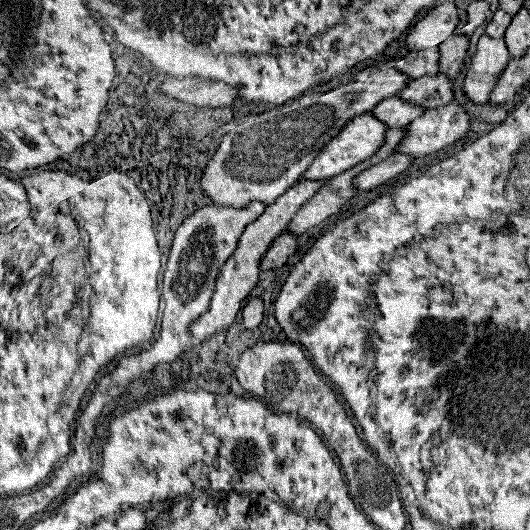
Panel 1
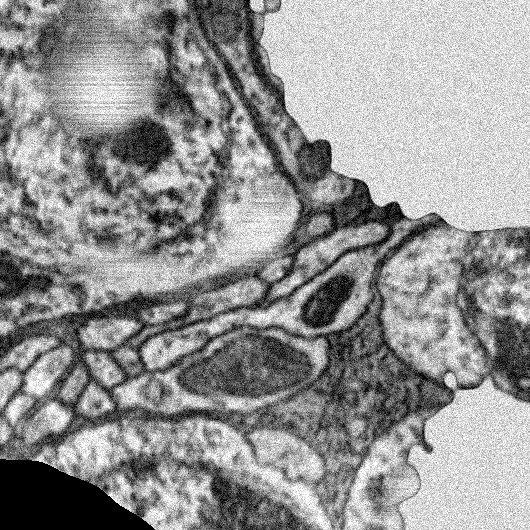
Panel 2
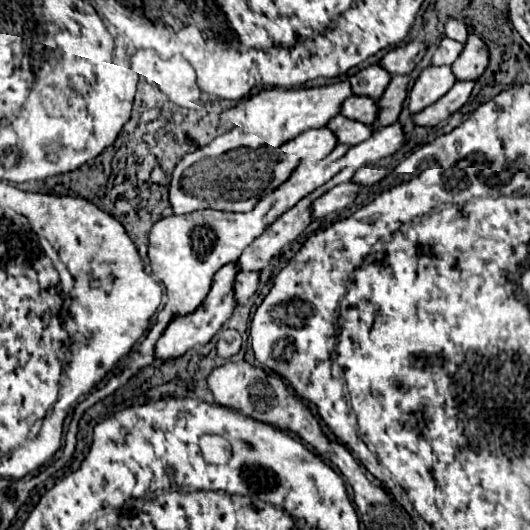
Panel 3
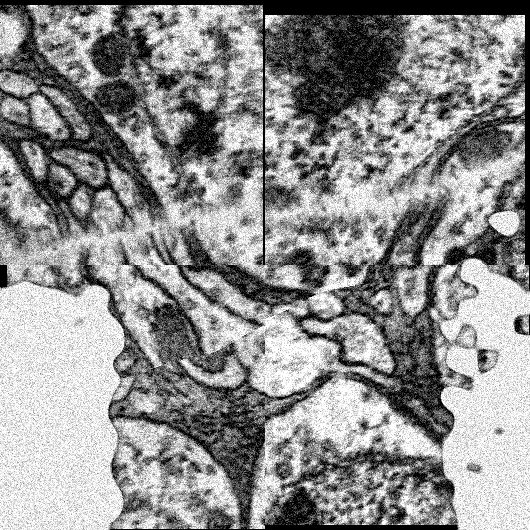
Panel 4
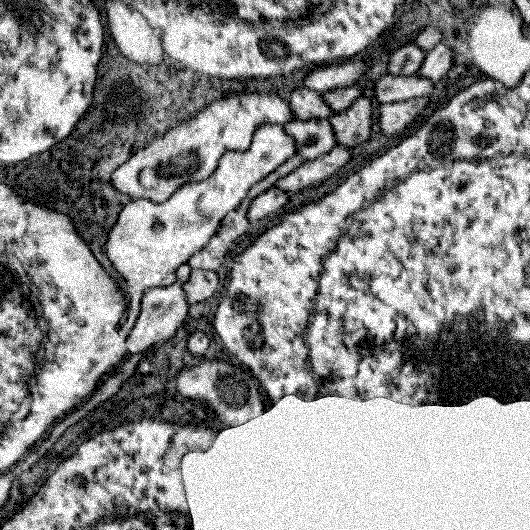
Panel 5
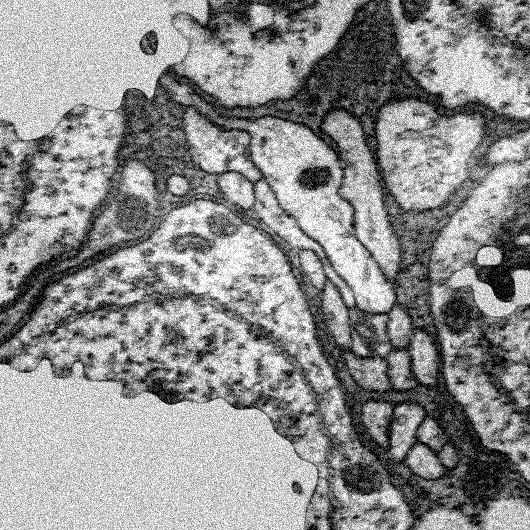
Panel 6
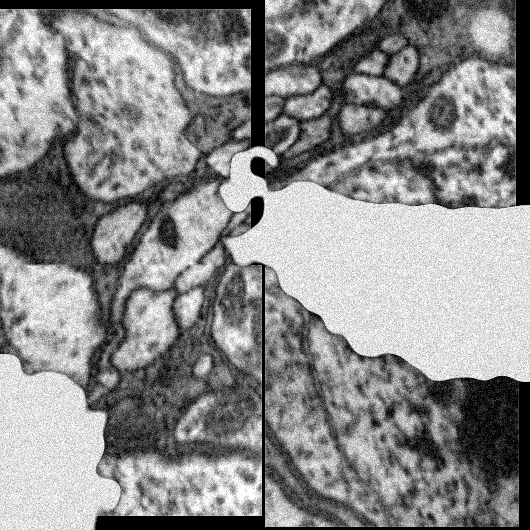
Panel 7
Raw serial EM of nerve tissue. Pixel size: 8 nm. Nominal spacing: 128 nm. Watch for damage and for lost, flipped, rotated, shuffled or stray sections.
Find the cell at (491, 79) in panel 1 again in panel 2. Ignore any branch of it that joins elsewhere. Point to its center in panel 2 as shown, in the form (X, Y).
(43, 373)

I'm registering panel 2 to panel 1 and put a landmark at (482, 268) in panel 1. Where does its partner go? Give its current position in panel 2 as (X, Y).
(76, 212)

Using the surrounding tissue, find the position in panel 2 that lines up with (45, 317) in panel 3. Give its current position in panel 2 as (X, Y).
(501, 272)

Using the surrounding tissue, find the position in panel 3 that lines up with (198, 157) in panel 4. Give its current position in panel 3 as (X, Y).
(401, 245)

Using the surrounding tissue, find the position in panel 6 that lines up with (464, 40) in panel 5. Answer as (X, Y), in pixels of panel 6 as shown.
(448, 507)

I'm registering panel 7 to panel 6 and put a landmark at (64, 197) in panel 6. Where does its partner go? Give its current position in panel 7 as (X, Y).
(233, 482)

